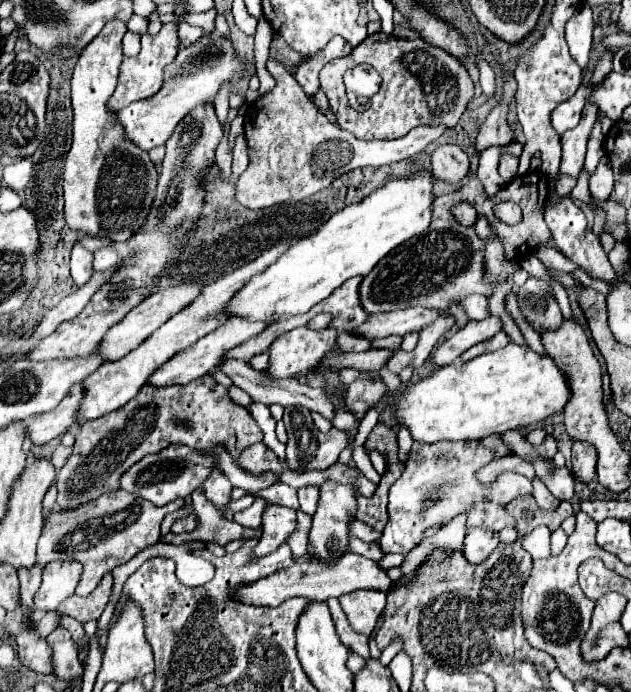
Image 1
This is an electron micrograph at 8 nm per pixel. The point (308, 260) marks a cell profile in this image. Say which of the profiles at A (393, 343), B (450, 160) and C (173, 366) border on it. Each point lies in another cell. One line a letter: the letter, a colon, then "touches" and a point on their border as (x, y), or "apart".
A: apart
B: touches (433, 174)
C: touches (250, 319)

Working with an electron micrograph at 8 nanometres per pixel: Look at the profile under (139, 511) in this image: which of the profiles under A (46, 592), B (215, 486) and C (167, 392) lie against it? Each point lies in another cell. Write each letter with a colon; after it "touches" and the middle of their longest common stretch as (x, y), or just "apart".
A: touches (42, 573)
B: apart
C: touches (88, 501)

